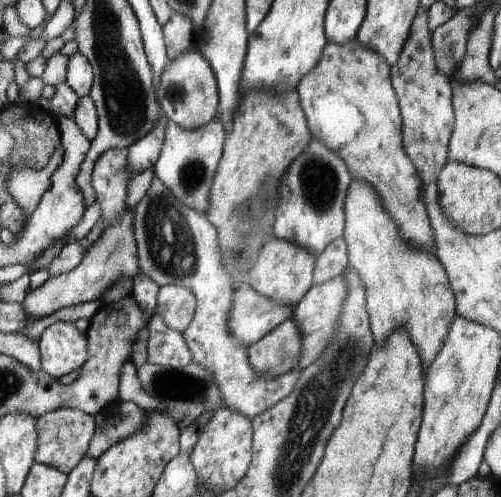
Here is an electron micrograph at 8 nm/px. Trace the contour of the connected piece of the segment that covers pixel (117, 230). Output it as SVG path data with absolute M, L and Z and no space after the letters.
M126 210L120 222L103 230L100 238L85 252L82 262L74 270L57 277L50 277L36 290L30 289L21 304L32 320L40 320L66 306L92 300L100 301L114 284L118 284L118 280L130 278L130 282L133 282L136 274L138 267L137 246L133 235L133 211Z

